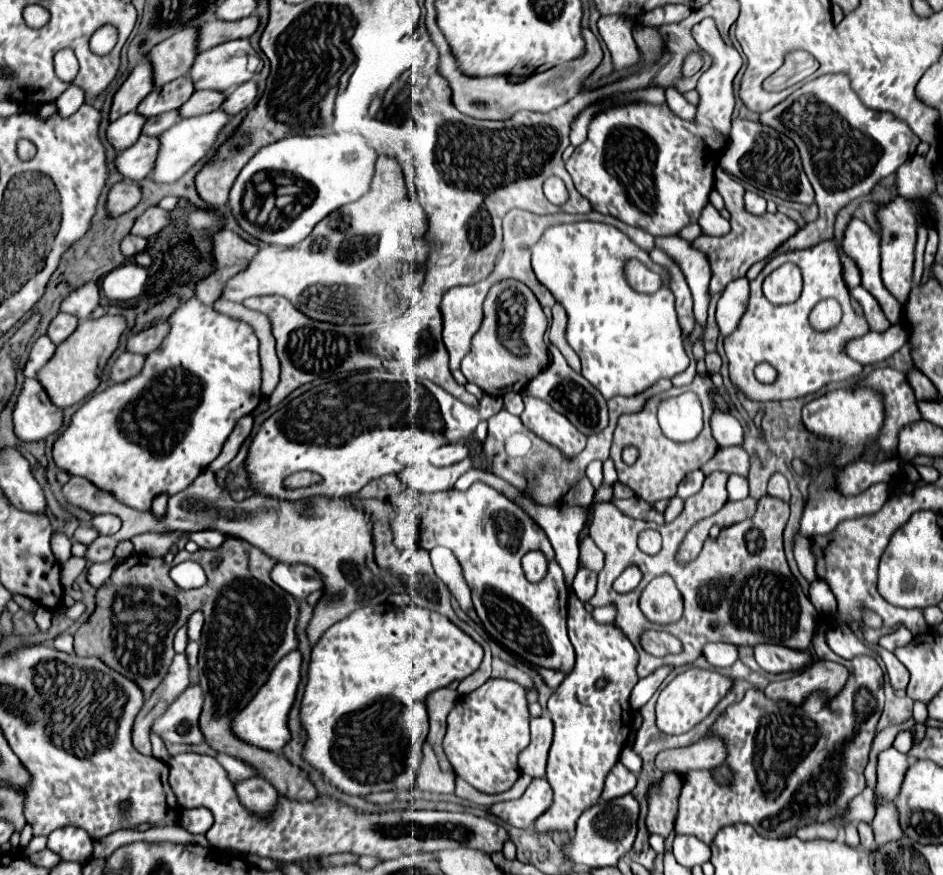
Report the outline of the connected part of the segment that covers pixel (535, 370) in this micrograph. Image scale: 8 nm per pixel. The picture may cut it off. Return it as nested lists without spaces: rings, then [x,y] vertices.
[[[500,281],[488,291],[488,297],[484,297],[484,300],[485,298],[484,319],[480,329],[472,337],[470,351],[464,361],[450,359],[450,369],[454,371],[460,367],[470,383],[476,383],[484,393],[490,395],[504,395],[504,391],[522,391],[526,387],[526,381],[536,377],[550,361],[548,345],[544,343],[548,319],[536,295],[520,281]]]

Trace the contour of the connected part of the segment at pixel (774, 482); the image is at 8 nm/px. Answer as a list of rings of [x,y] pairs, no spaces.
[[[774,473],[770,477],[770,483],[768,483],[768,491],[766,491],[770,497],[776,497],[776,499],[782,499],[782,501],[790,501],[790,489],[788,489],[788,481],[784,475],[780,473]]]

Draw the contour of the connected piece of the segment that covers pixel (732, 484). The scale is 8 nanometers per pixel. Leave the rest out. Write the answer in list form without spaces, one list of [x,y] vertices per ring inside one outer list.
[[[732,475],[728,479],[728,495],[730,495],[730,501],[746,499],[748,497],[748,481],[740,475]]]

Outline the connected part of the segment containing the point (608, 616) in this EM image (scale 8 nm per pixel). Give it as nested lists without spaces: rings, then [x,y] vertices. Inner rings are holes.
[[[612,604],[594,608],[592,617],[594,617],[596,621],[600,621],[600,623],[613,623],[616,617],[616,608]]]

